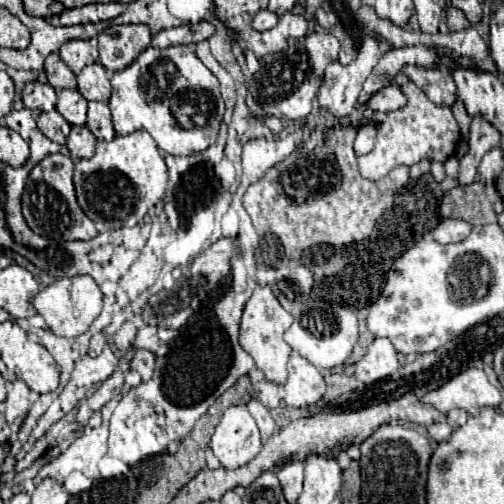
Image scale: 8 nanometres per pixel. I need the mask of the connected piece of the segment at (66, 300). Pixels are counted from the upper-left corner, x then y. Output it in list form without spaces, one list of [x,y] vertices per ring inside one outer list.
[[[92,276],[60,278],[36,294],[34,308],[48,322],[48,326],[54,334],[74,338],[74,336],[84,334],[90,328],[90,324],[94,322],[94,318],[102,312],[102,292]]]

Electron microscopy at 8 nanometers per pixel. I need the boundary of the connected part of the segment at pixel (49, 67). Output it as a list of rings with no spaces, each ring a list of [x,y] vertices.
[[[50,54],[44,62],[44,70],[48,76],[48,82],[56,88],[56,90],[64,90],[64,88],[76,88],[76,76],[74,72],[60,60],[58,54]]]

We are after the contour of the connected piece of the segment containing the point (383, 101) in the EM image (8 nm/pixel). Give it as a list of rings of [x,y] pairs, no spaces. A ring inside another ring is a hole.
[[[388,84],[378,94],[374,94],[374,98],[370,98],[370,102],[368,102],[368,106],[376,114],[386,114],[390,110],[398,110],[404,104],[406,104],[406,96],[404,96],[402,88],[396,86],[396,84]]]

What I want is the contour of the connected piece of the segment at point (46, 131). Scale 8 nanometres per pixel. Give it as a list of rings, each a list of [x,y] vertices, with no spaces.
[[[58,110],[42,112],[38,118],[38,128],[52,142],[58,142],[58,144],[66,142],[66,120]]]

